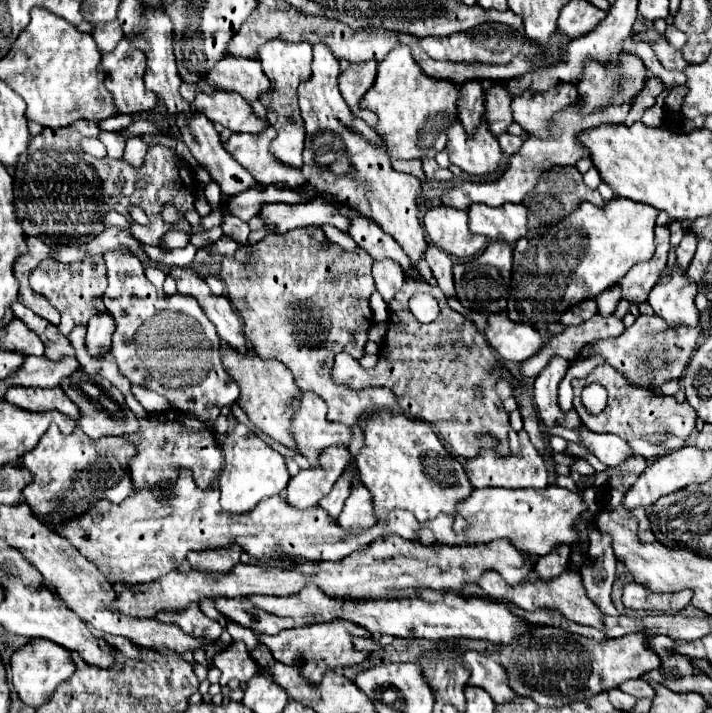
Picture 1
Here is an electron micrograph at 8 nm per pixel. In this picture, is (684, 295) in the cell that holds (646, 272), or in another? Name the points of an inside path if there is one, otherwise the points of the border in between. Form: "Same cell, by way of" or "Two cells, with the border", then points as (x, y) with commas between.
Two cells, with the border (647, 301), (650, 292), (654, 289), (654, 286), (658, 283), (658, 280), (664, 273)

